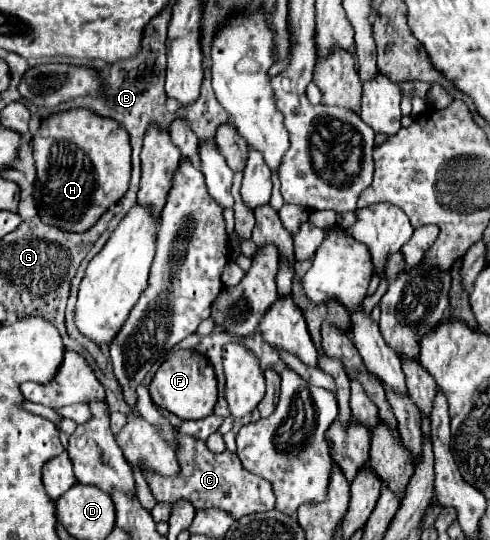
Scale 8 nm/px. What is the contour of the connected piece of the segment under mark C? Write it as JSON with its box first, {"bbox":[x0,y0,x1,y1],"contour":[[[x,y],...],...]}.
{"bbox":[144,431,274,519],"contour":[[[176,431],[176,459],[180,465],[180,473],[172,475],[172,477],[162,477],[160,473],[144,467],[144,479],[148,481],[148,487],[152,491],[152,497],[160,503],[176,503],[178,499],[186,499],[190,501],[196,509],[208,509],[208,507],[218,507],[222,511],[228,511],[234,519],[240,519],[248,513],[256,513],[256,511],[270,511],[274,507],[274,489],[272,483],[266,481],[260,475],[248,473],[238,455],[230,453],[230,451],[222,451],[222,453],[212,453],[206,447],[206,441],[190,437]]]}

